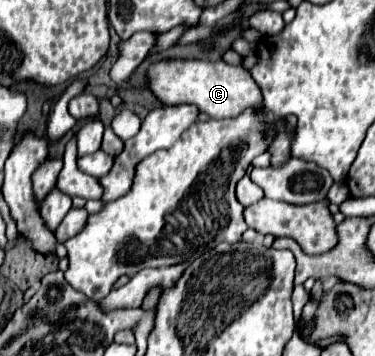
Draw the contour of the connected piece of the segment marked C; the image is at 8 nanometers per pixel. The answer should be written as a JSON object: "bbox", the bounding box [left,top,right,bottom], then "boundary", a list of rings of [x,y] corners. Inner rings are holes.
{"bbox":[150,60,262,120],"boundary":[[[166,60],[150,66],[150,88],[162,104],[196,104],[204,114],[214,120],[236,118],[246,108],[262,108],[262,92],[254,82],[250,70],[244,66],[232,66],[224,60]]]}

